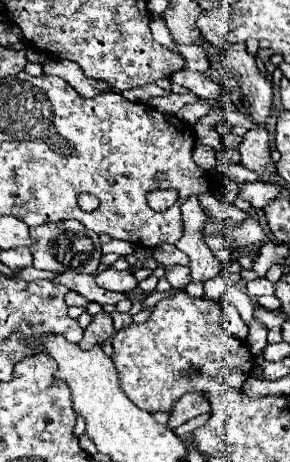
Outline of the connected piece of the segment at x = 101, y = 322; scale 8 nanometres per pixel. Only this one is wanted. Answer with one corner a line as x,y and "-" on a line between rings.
99,312
99,314
93,316
91,324
89,324
83,332
85,332
85,334
83,334
81,342
79,342
79,346
81,346
83,350
87,350
87,348
91,348
91,346
101,346
101,344
105,344
107,340
111,340
113,334
115,334
115,330
113,330
113,320
111,320
111,316
109,316
107,312

